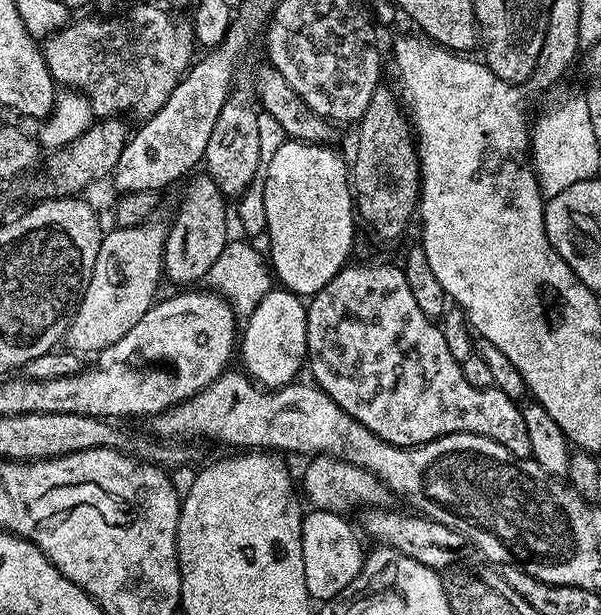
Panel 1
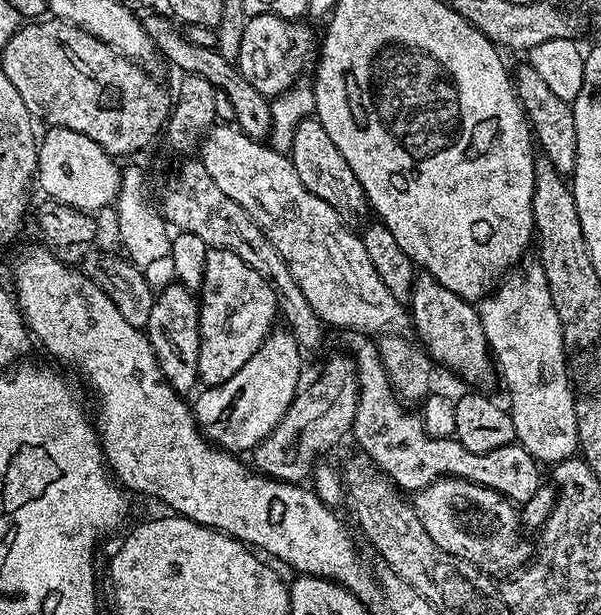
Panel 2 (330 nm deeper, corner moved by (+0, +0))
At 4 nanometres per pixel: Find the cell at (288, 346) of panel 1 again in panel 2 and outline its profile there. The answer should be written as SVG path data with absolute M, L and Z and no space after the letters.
M286 328L277 329L269 333L262 346L251 355L250 361L242 366L234 374L233 378L225 383L205 387L204 391L196 400L193 401L193 415L209 441L224 451L245 452L252 451L257 444L264 440L266 434L270 432L281 420L282 415L290 406L290 402L296 396L300 388L300 372L302 370L303 355L297 346L297 340Z

